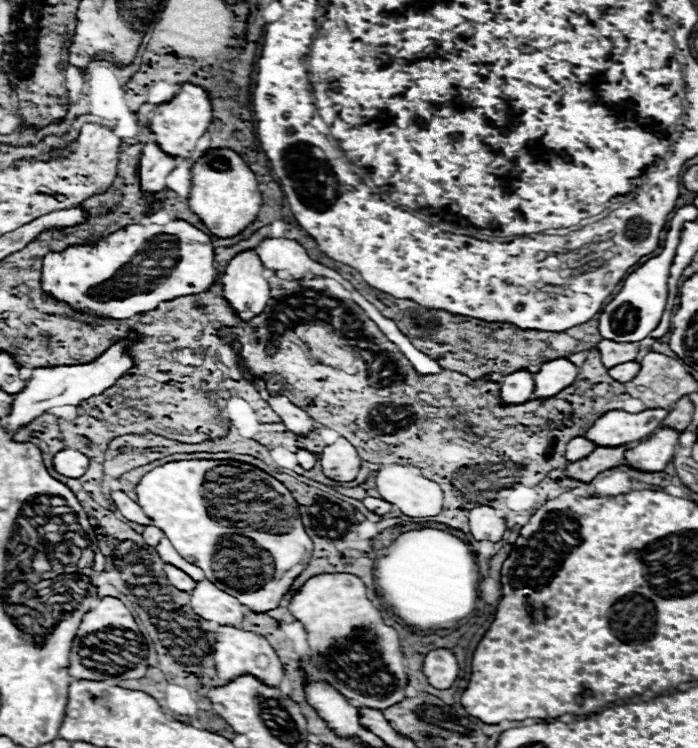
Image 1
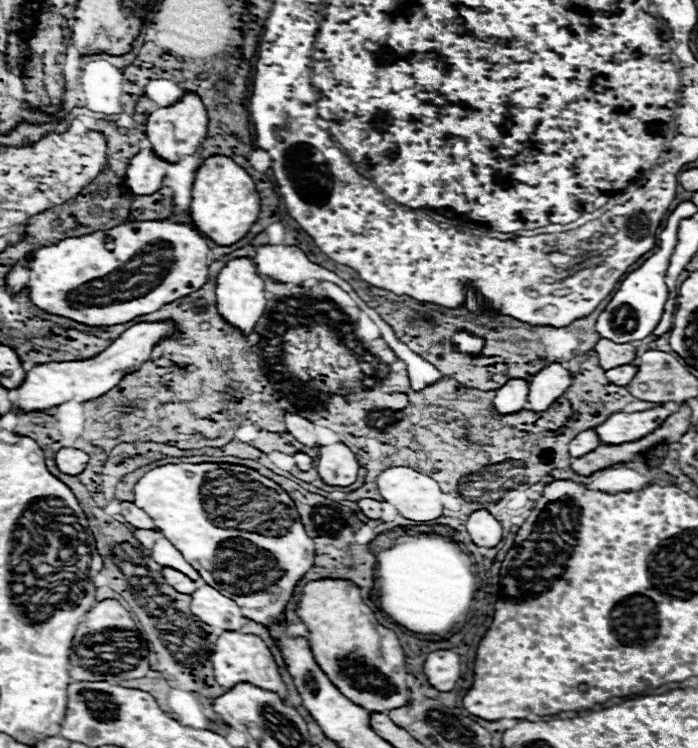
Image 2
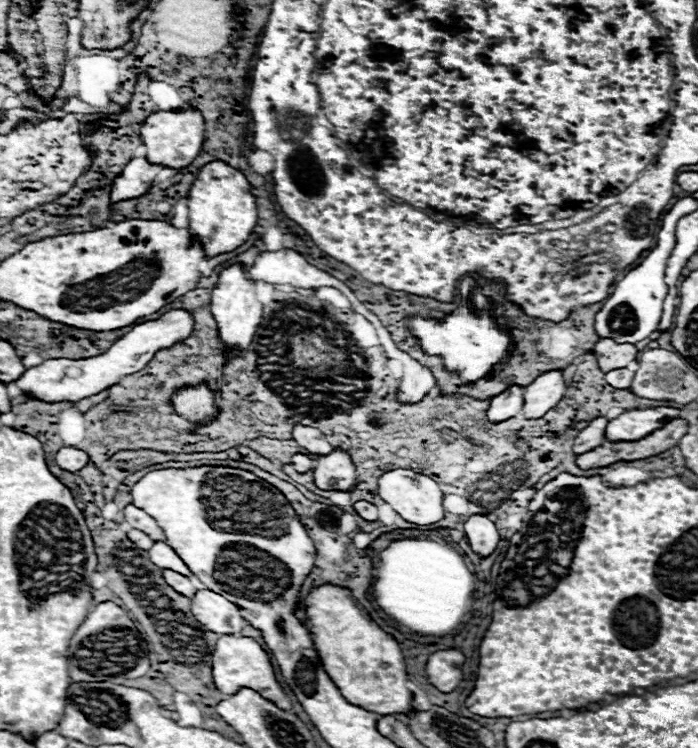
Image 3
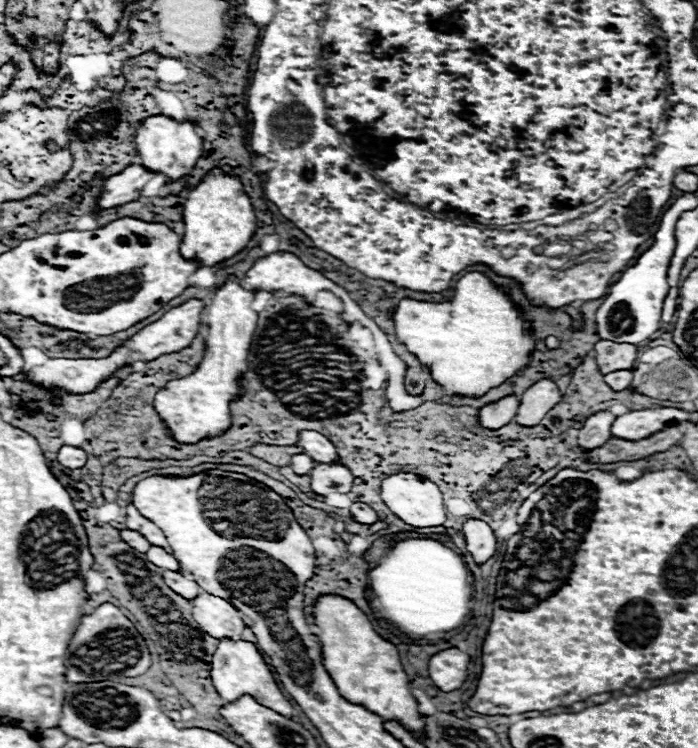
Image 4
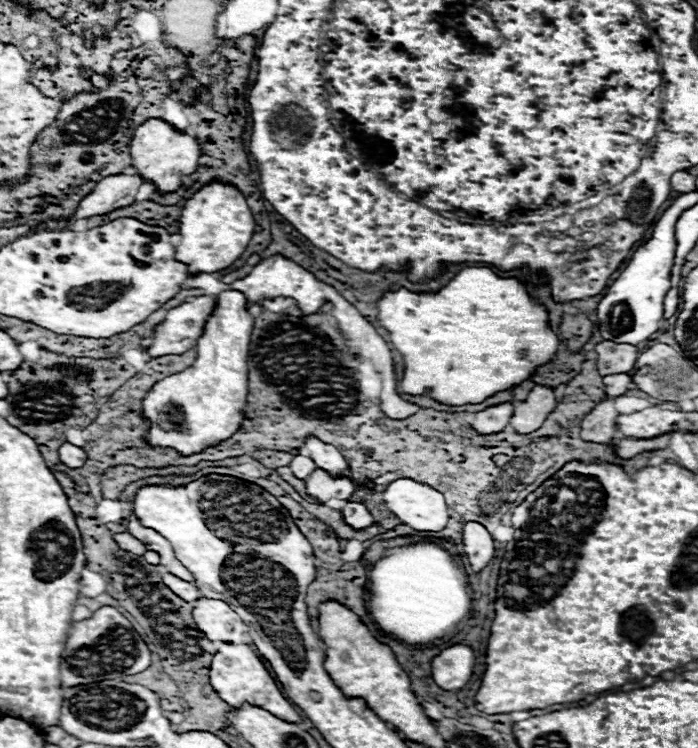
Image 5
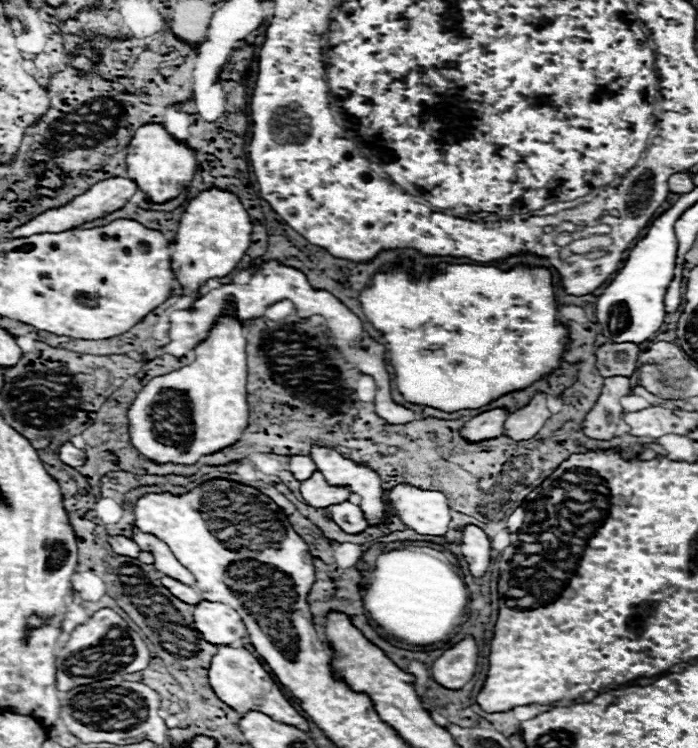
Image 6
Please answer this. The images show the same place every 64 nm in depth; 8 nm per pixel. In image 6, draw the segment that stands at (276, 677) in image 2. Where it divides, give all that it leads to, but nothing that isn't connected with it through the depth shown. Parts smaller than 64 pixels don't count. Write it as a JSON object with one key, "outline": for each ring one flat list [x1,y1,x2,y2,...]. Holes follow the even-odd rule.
{"outline":[[220,646,218,652,212,656,208,680,214,690,214,694,228,704,238,714,246,714,248,710,260,710,262,714,268,714,270,718,276,718,276,722,284,722,288,726,296,726,298,730,308,732,308,722,302,718,296,708,284,698,278,684,272,680,272,676,264,670,264,666,244,648,232,648,232,646]]}

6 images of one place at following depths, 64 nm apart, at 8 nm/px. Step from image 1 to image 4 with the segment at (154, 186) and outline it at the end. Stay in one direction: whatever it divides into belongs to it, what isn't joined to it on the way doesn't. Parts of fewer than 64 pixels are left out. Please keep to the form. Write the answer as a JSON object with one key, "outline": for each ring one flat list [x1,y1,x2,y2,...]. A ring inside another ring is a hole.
{"outline":[[130,164,124,172,104,180,104,186,100,188,100,196,96,200,96,208,108,210,116,208,128,202,138,200,142,186,152,178,154,174,146,170,140,164]]}

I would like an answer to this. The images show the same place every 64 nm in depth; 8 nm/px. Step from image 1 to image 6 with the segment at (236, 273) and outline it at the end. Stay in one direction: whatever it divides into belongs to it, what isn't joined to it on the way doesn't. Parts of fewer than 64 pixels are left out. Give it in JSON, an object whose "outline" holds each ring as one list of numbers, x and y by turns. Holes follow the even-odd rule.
{"outline":[[234,316,222,318,208,334,204,342,194,348,196,360,180,370,152,378,128,408,128,434,130,444,144,458,156,464,196,464,202,456,216,454,228,446,234,446,248,426,248,402,246,402,246,340,242,324]]}

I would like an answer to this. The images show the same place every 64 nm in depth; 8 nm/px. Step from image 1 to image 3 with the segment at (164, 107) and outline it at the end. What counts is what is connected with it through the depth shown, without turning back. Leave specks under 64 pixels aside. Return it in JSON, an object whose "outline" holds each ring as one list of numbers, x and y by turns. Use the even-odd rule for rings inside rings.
{"outline":[[184,110,184,112,154,112,150,114,142,128,140,128,142,144,146,146,146,160,150,164,160,164,172,170,188,168,202,150,204,142,204,120,198,110]]}

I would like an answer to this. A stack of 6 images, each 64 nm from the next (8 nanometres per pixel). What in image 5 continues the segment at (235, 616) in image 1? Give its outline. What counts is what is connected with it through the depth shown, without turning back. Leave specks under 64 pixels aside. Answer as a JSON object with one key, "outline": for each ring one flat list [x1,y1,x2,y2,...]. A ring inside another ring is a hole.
{"outline":[[200,598,192,610,196,628,204,632,210,642,232,642,240,644,242,634,248,630,240,616,222,600]]}

